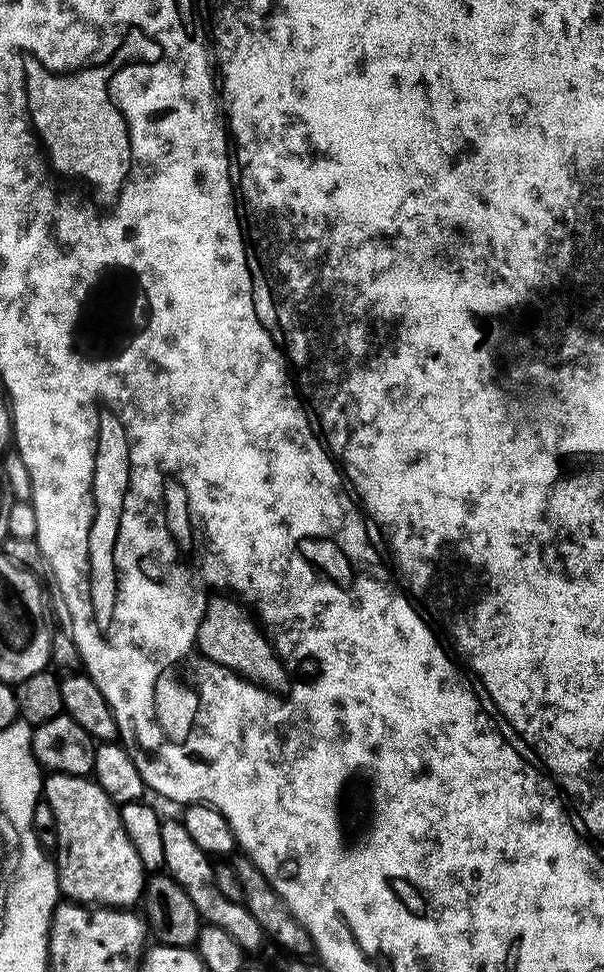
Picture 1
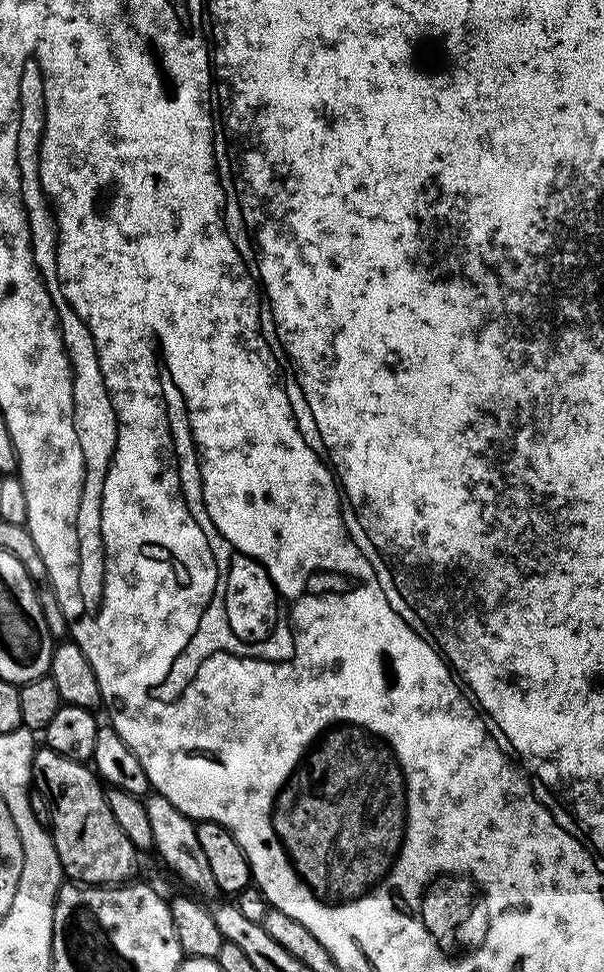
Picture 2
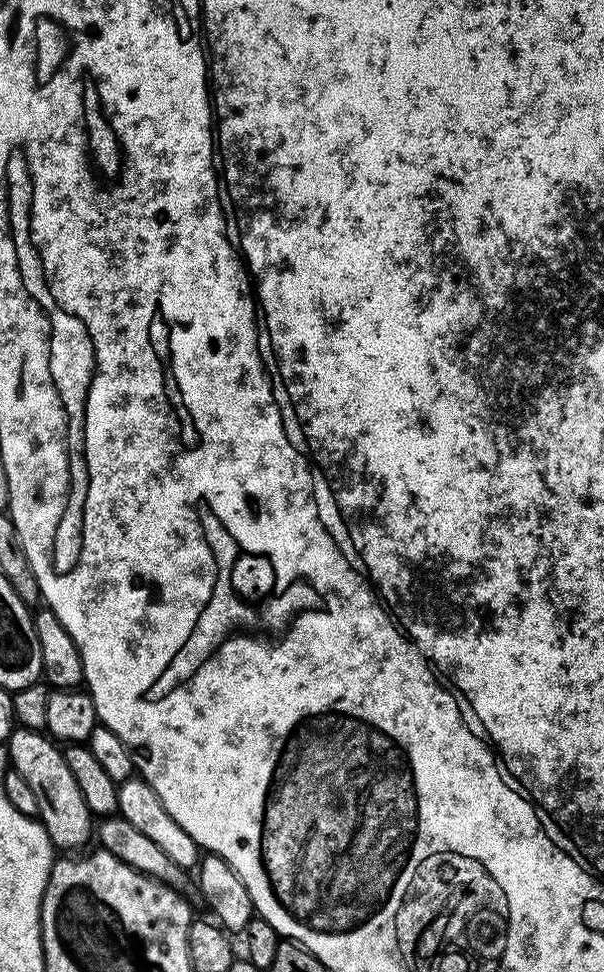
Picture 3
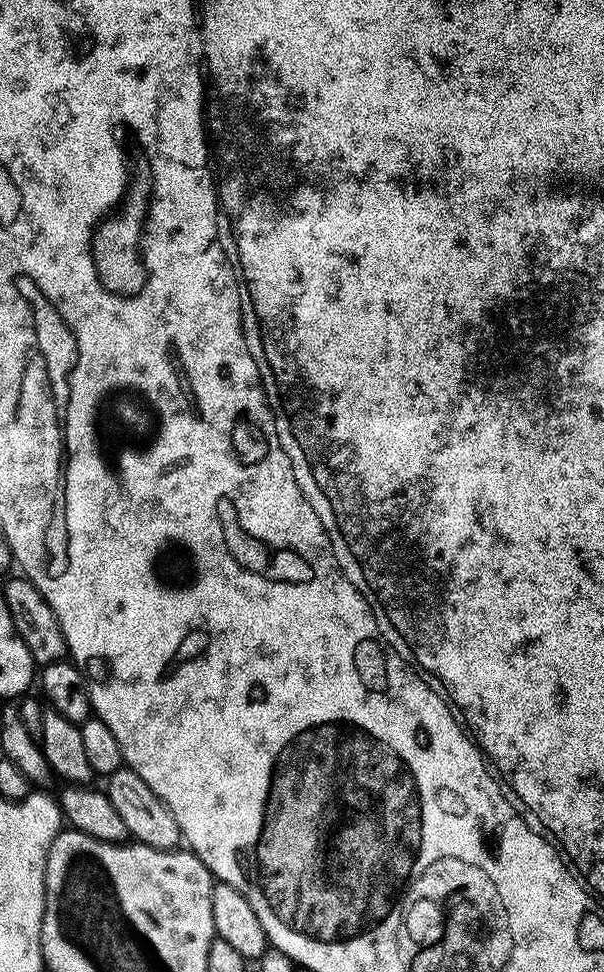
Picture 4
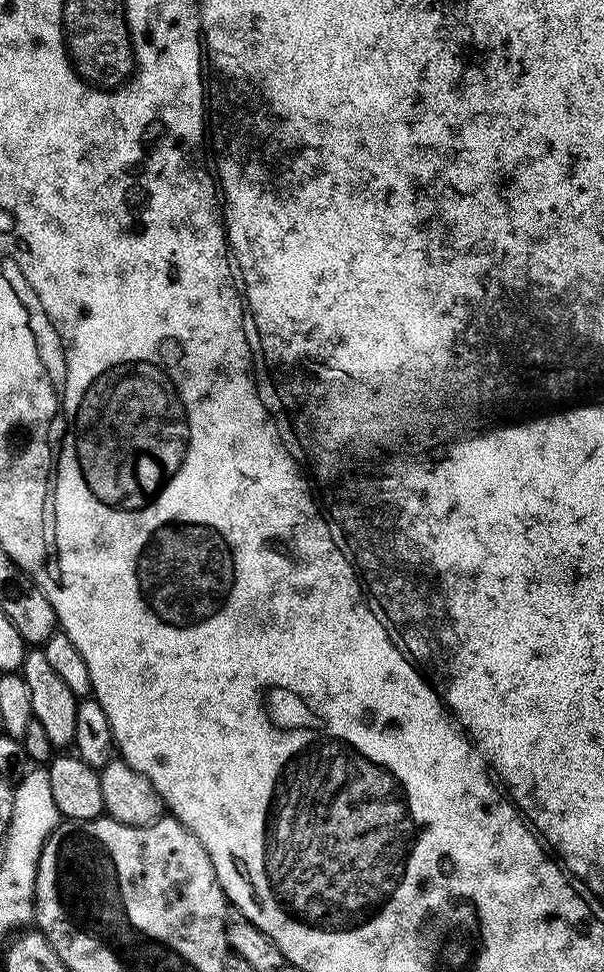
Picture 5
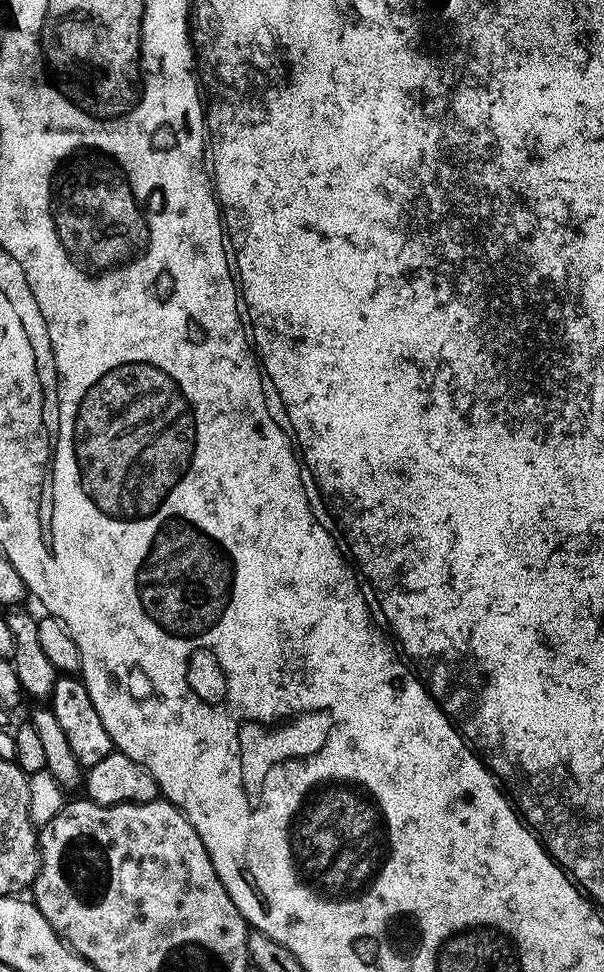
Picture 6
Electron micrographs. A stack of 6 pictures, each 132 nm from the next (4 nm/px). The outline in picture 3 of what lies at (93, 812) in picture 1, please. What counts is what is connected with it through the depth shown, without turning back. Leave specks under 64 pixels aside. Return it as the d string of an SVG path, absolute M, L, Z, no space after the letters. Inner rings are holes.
M22 727L13 731L12 737L6 742L6 751L11 767L16 767L17 774L32 791L32 800L40 811L38 819L48 831L53 845L57 849L80 848L91 836L93 839L94 813L86 806L86 798L82 798L78 782L74 782L74 774L70 774L70 766L66 766L63 751L44 732Z

